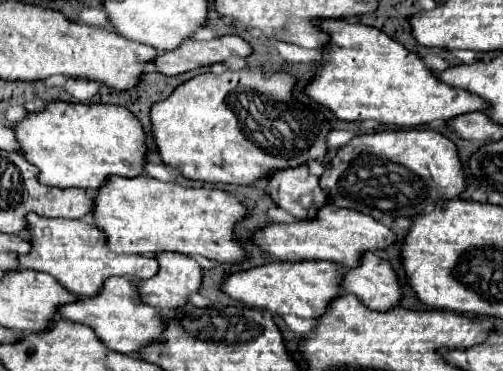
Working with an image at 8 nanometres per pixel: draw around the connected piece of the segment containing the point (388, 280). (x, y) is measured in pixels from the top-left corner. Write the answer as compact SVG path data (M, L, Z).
M362 253L356 267L342 271L342 291L356 295L368 309L390 309L400 299L398 277L390 263L378 253Z

